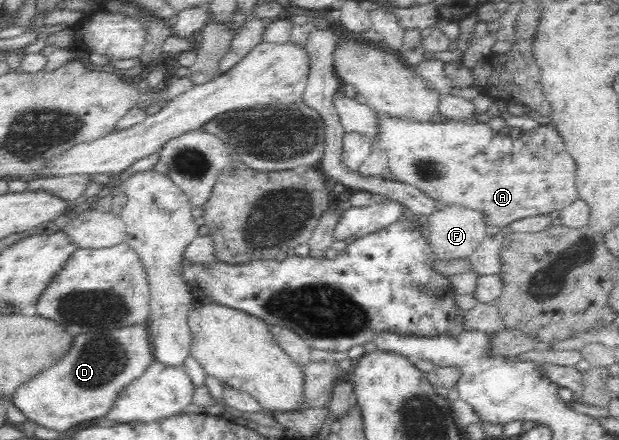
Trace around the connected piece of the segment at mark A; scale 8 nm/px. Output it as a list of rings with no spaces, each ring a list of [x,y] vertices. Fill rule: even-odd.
[[[389,116],[380,117],[378,141],[376,143],[387,152],[388,167],[395,181],[401,181],[404,184],[413,185],[426,193],[434,200],[441,201],[444,205],[462,205],[463,207],[470,207],[483,213],[486,224],[488,226],[503,228],[510,223],[525,219],[526,217],[533,217],[536,215],[547,215],[553,211],[561,211],[568,205],[571,205],[578,198],[578,191],[576,188],[576,163],[575,160],[567,153],[564,146],[564,141],[559,135],[557,128],[552,125],[540,124],[537,129],[530,132],[523,132],[521,136],[513,140],[501,132],[493,132],[486,123],[479,122],[477,118],[469,118],[461,121],[448,120],[447,123],[436,122],[409,122],[401,118],[389,118]]]

